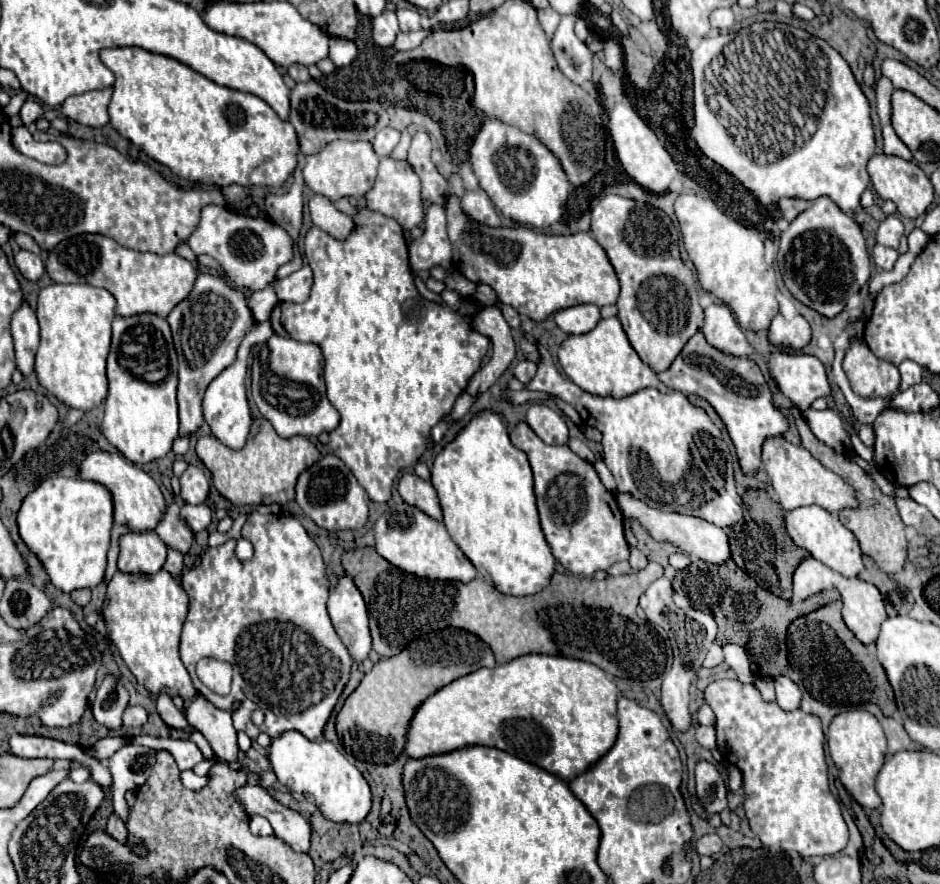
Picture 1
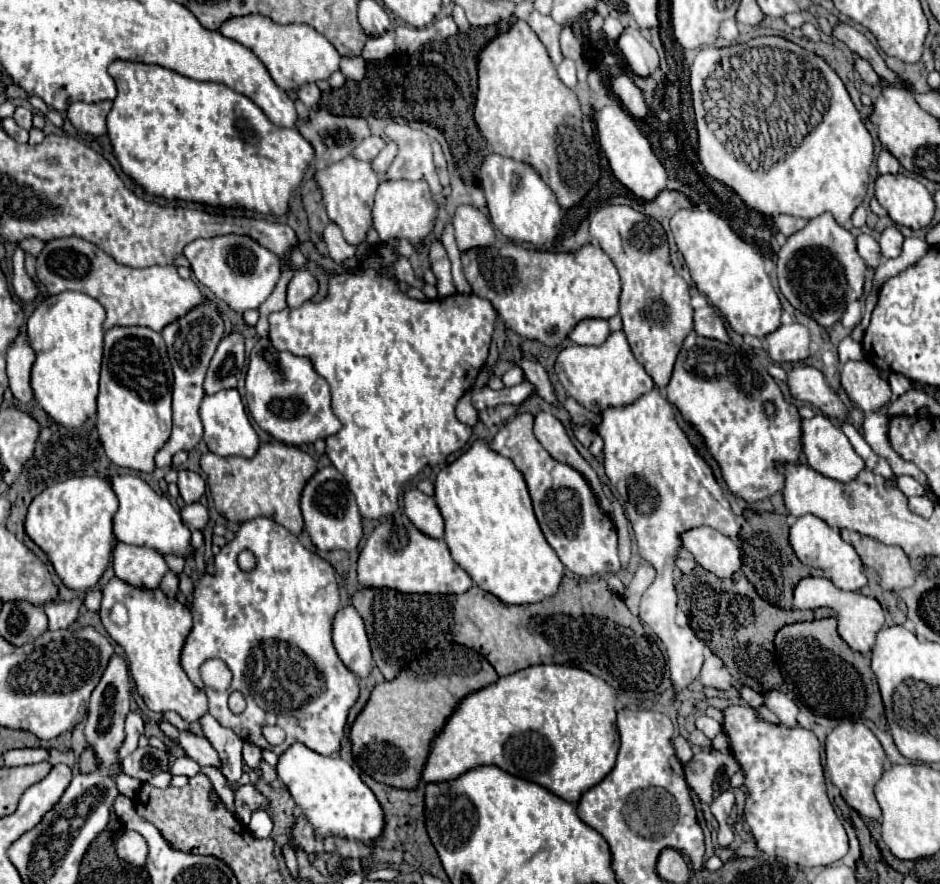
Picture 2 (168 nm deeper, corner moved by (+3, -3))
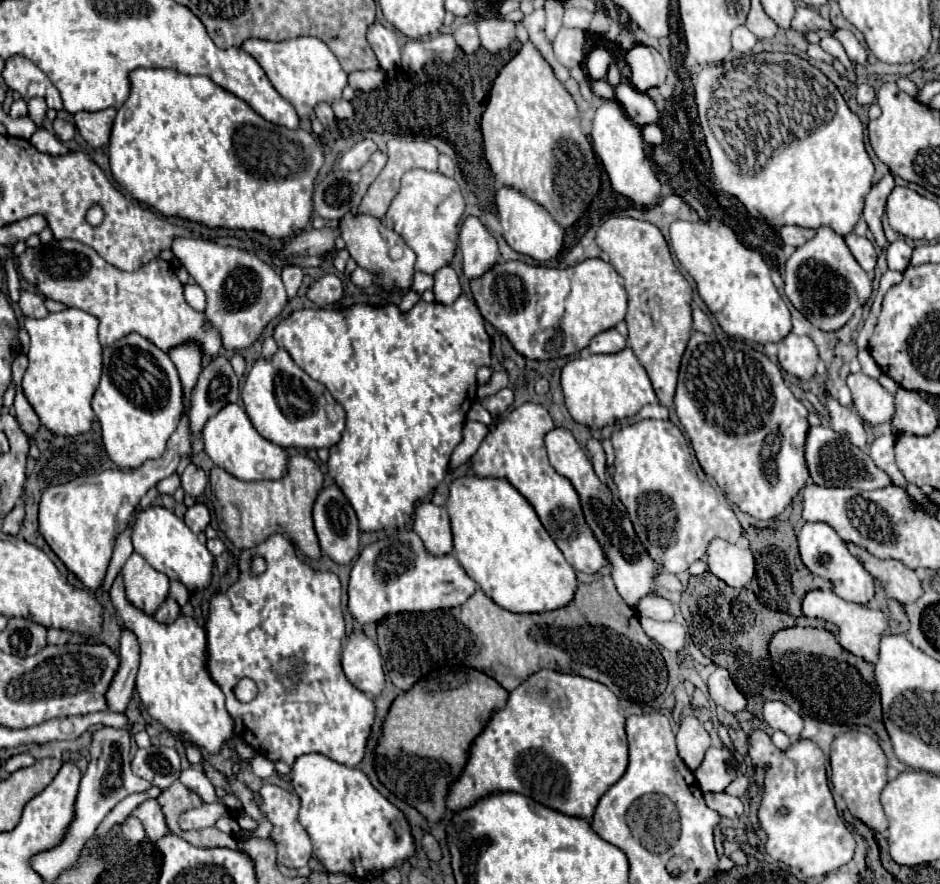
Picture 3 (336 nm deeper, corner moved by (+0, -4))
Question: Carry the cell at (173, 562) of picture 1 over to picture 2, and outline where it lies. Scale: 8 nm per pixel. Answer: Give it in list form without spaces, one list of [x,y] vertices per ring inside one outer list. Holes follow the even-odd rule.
[[[167,572],[159,588],[163,590],[163,594],[165,594],[169,600],[175,600],[175,596],[177,596],[177,586],[179,586],[179,578],[177,578],[173,572]]]

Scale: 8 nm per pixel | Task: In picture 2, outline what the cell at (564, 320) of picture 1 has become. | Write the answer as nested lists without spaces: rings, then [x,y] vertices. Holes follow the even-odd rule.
[[[583,320],[571,332],[571,340],[581,346],[601,346],[605,338],[611,334],[607,320]]]

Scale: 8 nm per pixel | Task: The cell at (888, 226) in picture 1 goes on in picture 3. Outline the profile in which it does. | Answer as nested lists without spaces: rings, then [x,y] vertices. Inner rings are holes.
[[[898,239],[898,241],[890,243],[888,249],[886,249],[888,267],[896,269],[896,271],[904,271],[910,263],[910,255],[912,255],[912,247],[906,245],[904,239]]]

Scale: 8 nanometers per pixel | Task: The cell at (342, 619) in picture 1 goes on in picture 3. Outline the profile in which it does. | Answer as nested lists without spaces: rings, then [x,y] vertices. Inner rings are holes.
[[[354,629],[342,647],[342,669],[348,681],[368,695],[378,695],[384,689],[382,657],[376,643],[362,631]]]

